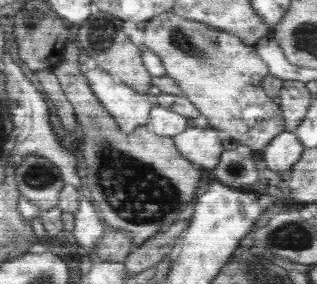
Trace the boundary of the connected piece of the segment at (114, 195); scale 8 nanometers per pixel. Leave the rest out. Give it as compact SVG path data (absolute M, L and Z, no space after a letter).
M69 41L63 52L65 60L51 71L58 77L85 133L80 167L84 194L108 229L129 233L131 241L141 246L157 232L167 230L193 203L201 183L201 171L194 169L180 154L172 137L157 135L147 126L136 127L129 135L117 127L116 120L96 98L88 79L79 71L77 46Z

